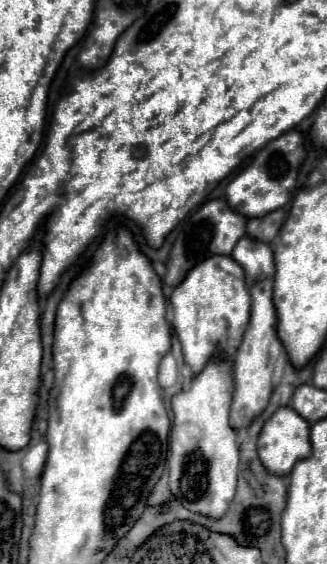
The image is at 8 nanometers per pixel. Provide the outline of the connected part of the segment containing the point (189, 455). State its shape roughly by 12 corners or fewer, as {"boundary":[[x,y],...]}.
{"boundary":[[232,364],[172,398],[168,484],[220,520],[240,450]]}

